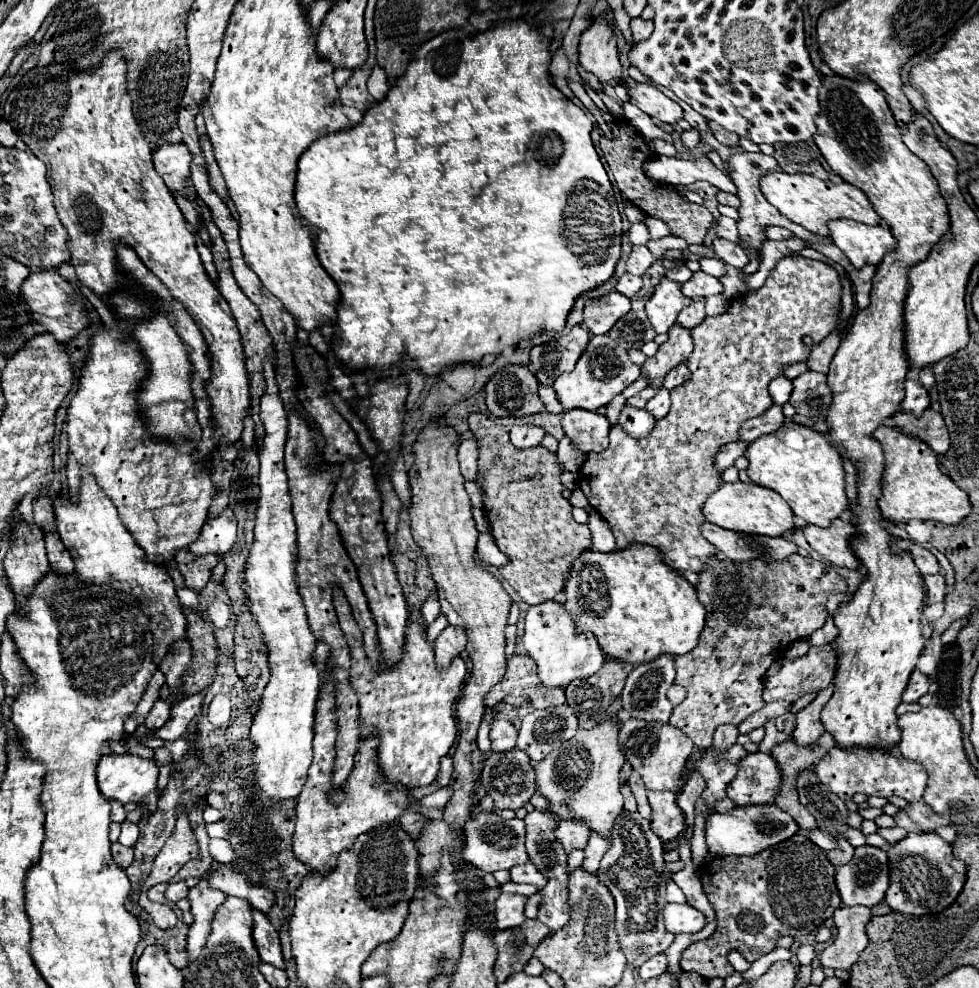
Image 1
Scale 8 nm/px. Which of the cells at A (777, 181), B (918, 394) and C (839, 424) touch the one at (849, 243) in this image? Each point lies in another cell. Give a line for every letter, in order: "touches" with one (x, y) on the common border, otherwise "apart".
A: touches (850, 219)
B: apart
C: touches (895, 239)

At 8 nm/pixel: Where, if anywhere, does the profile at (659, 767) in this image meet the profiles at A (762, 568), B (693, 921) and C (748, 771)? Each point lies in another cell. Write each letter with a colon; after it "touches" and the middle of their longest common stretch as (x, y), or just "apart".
A: touches (683, 733)
B: apart
C: apart

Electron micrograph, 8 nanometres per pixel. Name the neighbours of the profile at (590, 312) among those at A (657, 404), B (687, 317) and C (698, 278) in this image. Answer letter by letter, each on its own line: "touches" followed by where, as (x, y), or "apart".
A: apart
B: apart
C: apart

